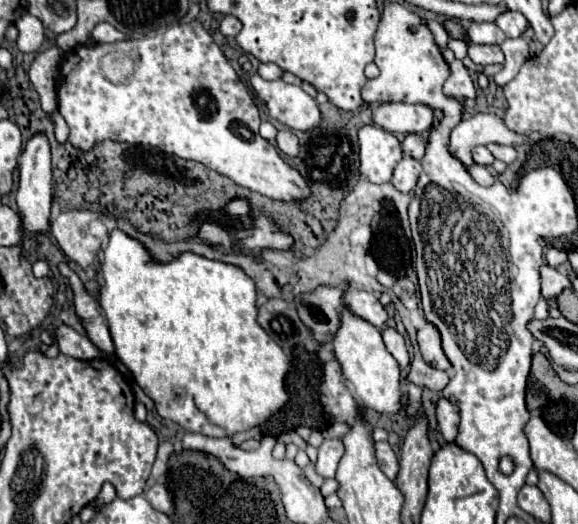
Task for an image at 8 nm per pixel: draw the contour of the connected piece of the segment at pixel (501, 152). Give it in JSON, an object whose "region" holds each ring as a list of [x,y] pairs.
{"region":[[[489,144],[487,148],[493,152],[493,156],[495,156],[497,160],[503,160],[505,164],[513,164],[513,162],[515,162],[515,158],[517,158],[517,152],[515,152],[515,148],[511,148],[511,146]]]}

